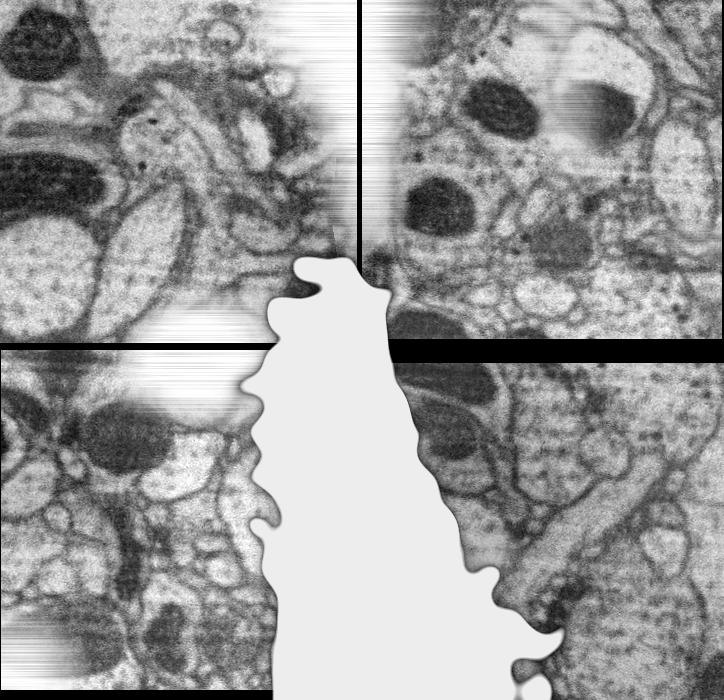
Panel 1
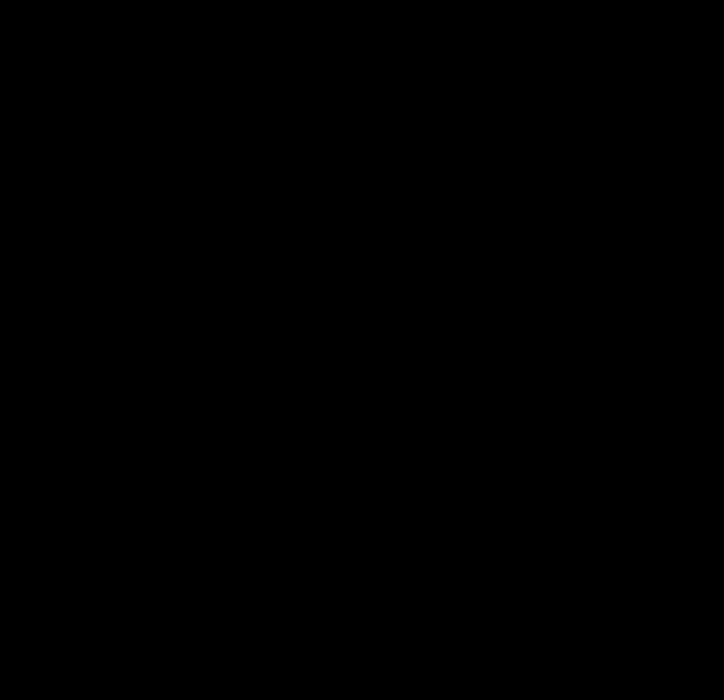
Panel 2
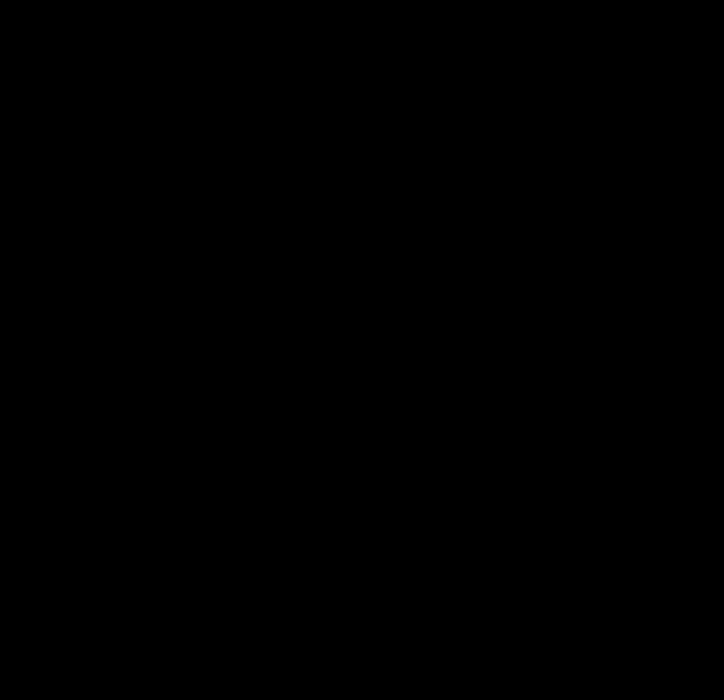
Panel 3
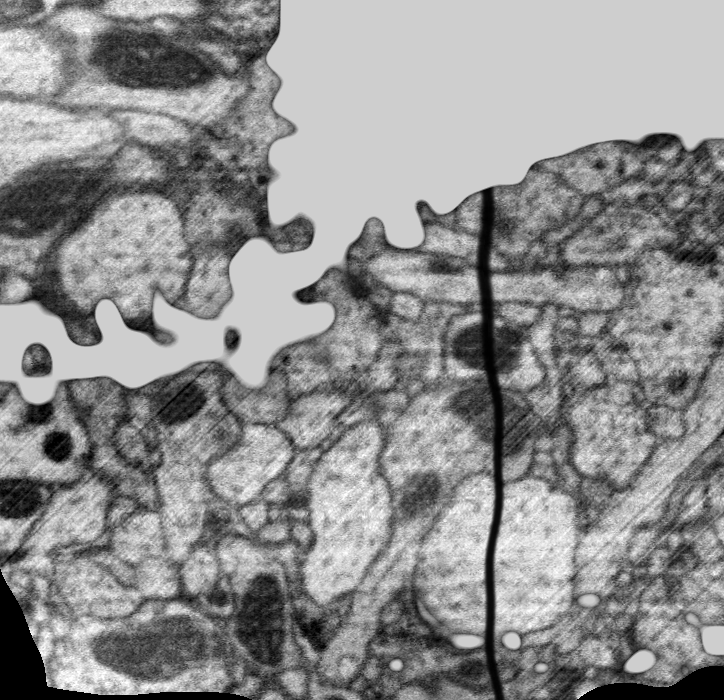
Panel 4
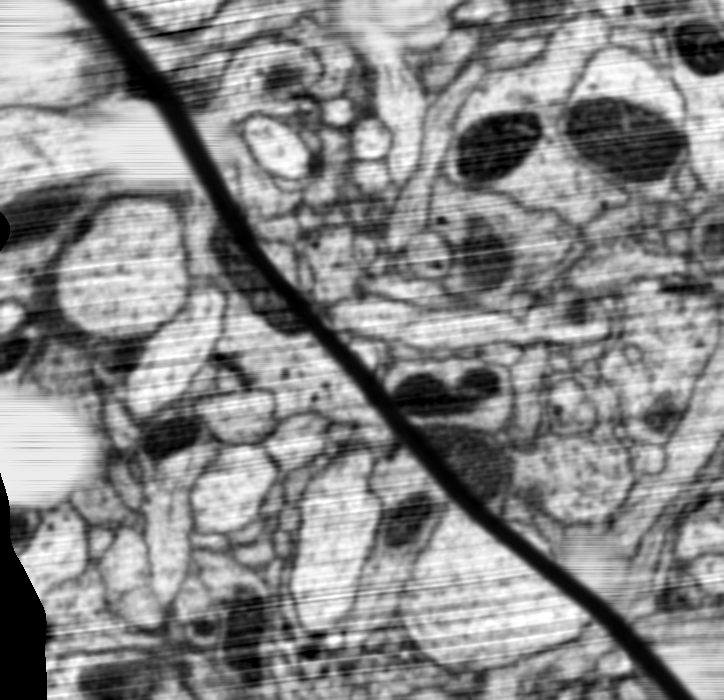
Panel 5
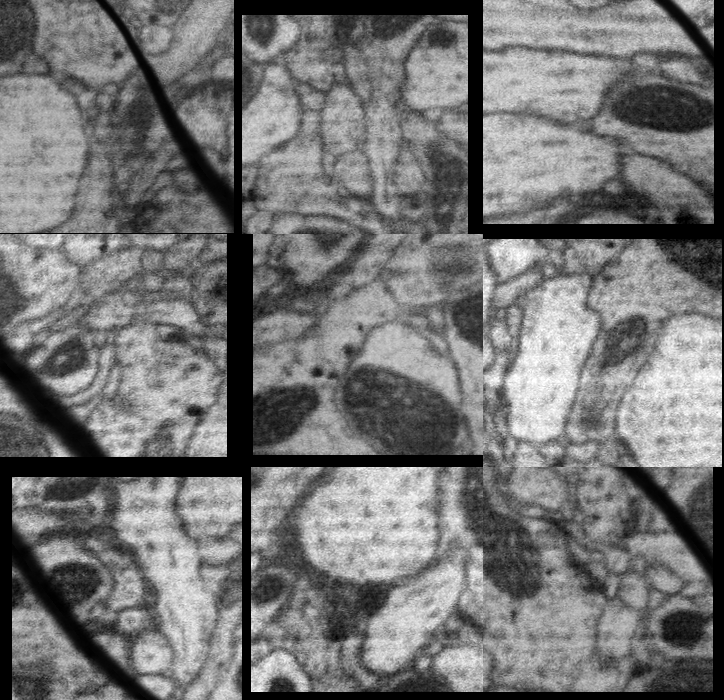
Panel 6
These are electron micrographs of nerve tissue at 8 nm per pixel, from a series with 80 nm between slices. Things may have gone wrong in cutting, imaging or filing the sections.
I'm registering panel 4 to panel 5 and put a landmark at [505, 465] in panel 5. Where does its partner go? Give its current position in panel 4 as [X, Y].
[525, 424]

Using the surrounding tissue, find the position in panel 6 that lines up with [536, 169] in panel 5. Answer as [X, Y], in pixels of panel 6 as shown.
[319, 434]

